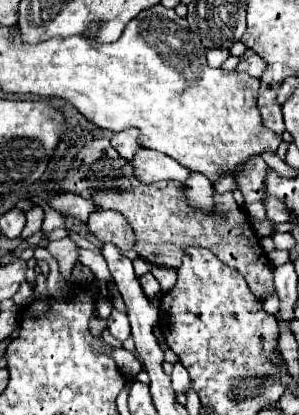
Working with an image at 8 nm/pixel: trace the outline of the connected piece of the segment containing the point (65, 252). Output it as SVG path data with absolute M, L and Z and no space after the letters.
M63 238L63 240L49 242L47 248L49 248L51 254L57 256L57 262L59 262L59 274L63 276L65 282L69 282L71 266L75 264L75 260L77 260L77 256L79 256L77 244L75 244L71 238Z

